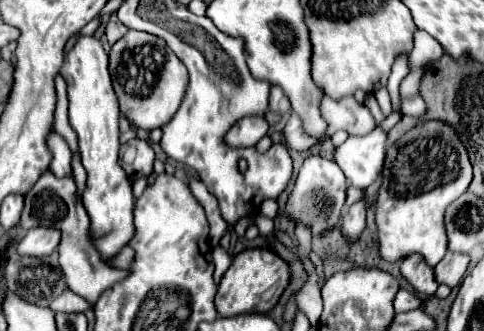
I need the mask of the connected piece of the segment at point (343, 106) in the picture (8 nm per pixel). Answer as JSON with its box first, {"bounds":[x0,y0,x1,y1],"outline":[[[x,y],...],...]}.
{"bounds":[323,96,375,136],"outline":[[[329,96],[323,98],[323,116],[327,116],[329,128],[327,136],[335,134],[337,130],[345,130],[353,136],[365,136],[375,130],[375,120],[367,112],[363,104],[357,104],[353,96],[343,100],[331,100]]]}

